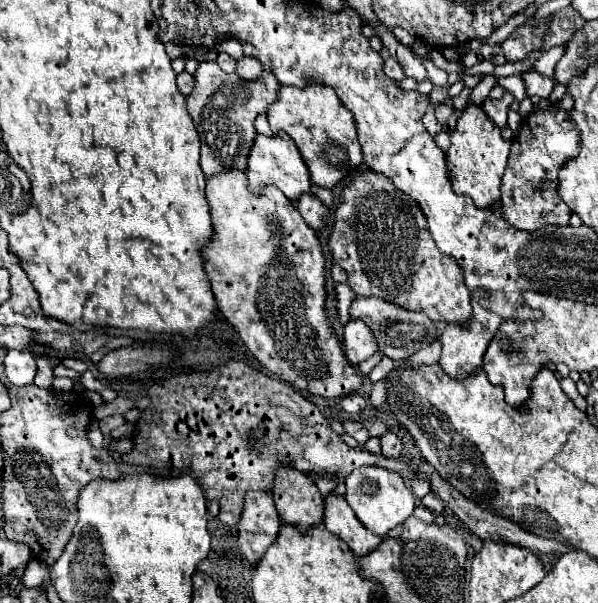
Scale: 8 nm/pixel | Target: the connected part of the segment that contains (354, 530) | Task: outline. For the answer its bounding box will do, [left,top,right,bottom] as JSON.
[324,493,380,555]

